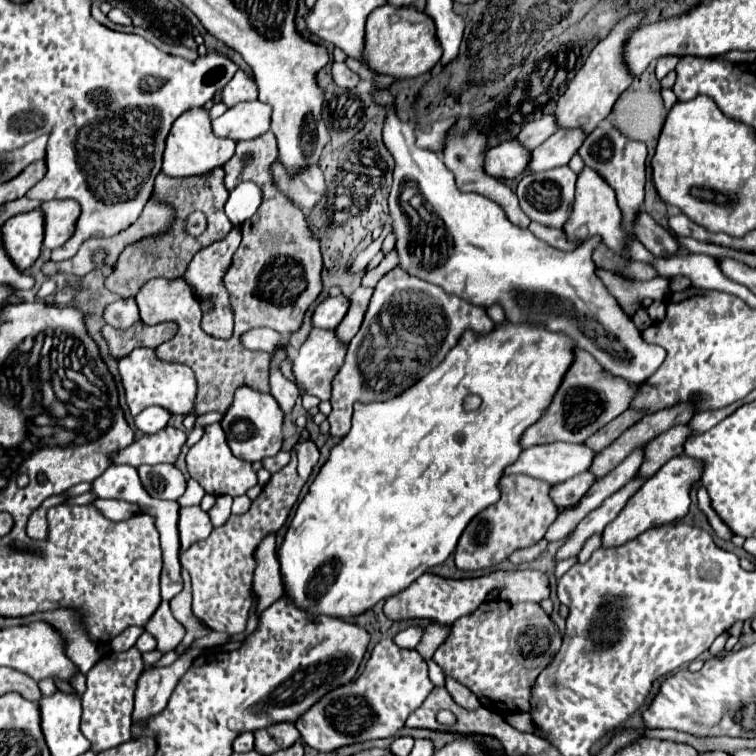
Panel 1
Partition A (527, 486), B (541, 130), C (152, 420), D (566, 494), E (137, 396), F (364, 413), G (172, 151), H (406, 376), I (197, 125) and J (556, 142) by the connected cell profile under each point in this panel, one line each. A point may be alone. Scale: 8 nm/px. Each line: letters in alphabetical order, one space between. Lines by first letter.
A
B
C
D
E
F
G I
H
J

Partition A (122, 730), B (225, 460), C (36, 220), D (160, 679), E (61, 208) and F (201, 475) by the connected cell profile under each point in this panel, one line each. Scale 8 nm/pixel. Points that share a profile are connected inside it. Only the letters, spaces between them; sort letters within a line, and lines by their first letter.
A
B F
C
D
E

